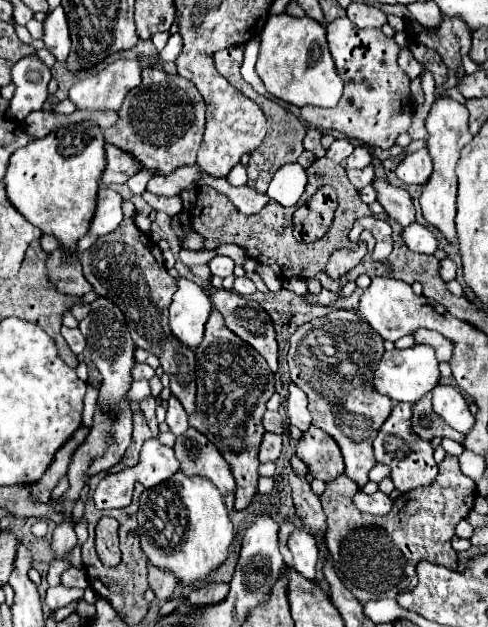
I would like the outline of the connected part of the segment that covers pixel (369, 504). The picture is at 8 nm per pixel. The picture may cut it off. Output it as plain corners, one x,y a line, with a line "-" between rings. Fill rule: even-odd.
358,491
352,501
354,501
356,509
362,511
362,513
386,515
386,511
392,509
392,499
386,493
382,493
382,491
376,491
372,495
366,495
364,491

